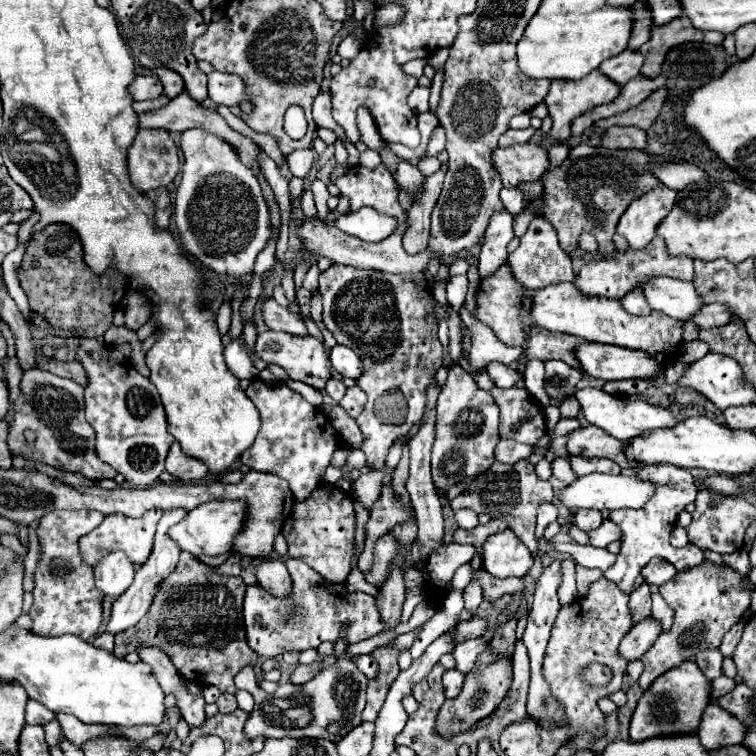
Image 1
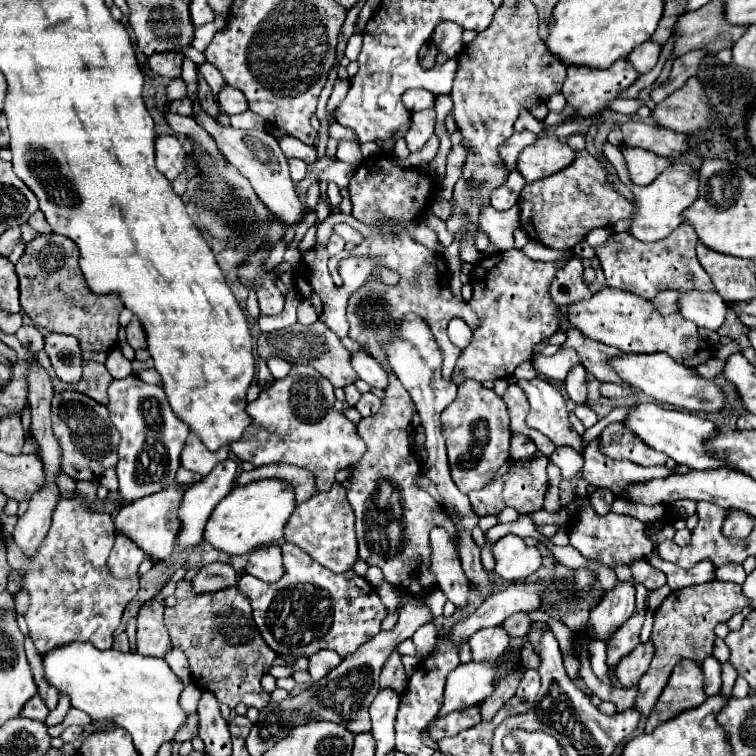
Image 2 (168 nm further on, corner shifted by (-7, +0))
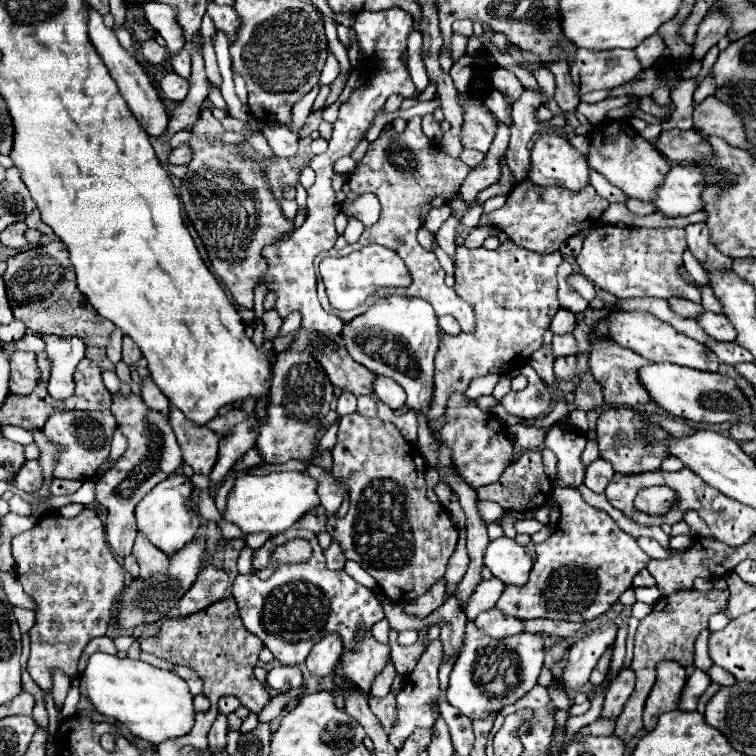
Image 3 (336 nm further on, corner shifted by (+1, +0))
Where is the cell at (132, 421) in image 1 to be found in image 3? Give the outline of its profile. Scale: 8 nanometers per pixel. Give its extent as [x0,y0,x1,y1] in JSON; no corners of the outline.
[96,394,182,556]

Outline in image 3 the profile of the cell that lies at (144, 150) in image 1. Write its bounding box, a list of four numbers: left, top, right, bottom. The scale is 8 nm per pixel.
[168,144,192,164]

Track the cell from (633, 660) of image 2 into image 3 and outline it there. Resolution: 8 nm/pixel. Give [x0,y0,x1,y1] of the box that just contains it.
[600,668,636,718]

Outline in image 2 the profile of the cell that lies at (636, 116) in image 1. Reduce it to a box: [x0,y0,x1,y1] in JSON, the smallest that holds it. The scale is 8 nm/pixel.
[652,76,710,134]

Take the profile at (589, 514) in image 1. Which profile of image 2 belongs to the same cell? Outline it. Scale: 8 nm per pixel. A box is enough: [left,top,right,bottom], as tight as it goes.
[590,488,614,516]

